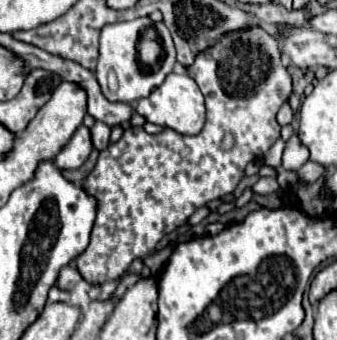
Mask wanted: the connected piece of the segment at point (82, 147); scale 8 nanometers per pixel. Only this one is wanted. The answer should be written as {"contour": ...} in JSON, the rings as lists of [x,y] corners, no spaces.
{"contour":[[[81,125],[75,131],[75,137],[71,137],[71,141],[55,157],[55,165],[59,165],[59,169],[79,169],[87,161],[91,151],[93,151],[93,141],[89,135],[89,127]]]}

